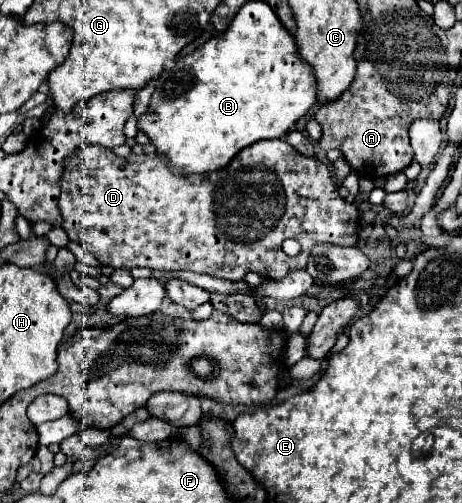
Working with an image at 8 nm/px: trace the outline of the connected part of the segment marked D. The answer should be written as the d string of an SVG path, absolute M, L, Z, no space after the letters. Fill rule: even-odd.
M262 140L256 142L248 148L244 148L240 154L236 154L236 158L222 170L216 170L212 174L174 174L168 166L168 158L164 158L164 154L128 154L128 156L116 156L110 148L106 146L84 146L76 156L70 156L64 164L64 172L62 172L62 180L60 180L60 212L64 216L62 228L68 232L70 240L84 244L84 248L88 252L92 252L100 264L104 266L112 266L112 268L154 268L154 270L192 270L192 272L200 272L200 274L208 274L214 278L224 278L224 280L242 280L246 272L256 272L260 276L266 276L270 280L282 280L290 270L304 270L306 268L306 260L308 254L312 250L312 246L316 242L332 242L338 246L356 246L358 242L358 208L354 204L348 204L340 194L338 194L338 186L328 170L326 164L322 164L318 158L314 156L304 156L298 150L294 150L286 140ZM286 238L294 238L300 242L302 250L296 258L290 258L288 254L284 254L282 250L282 242Z

